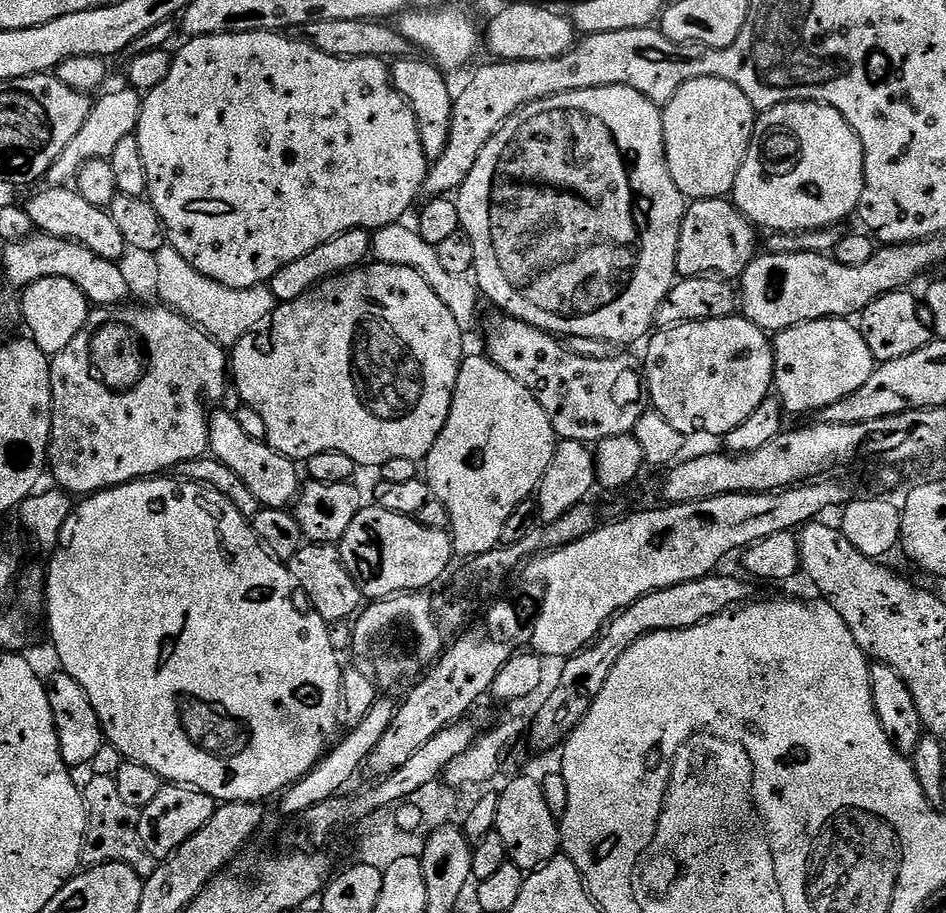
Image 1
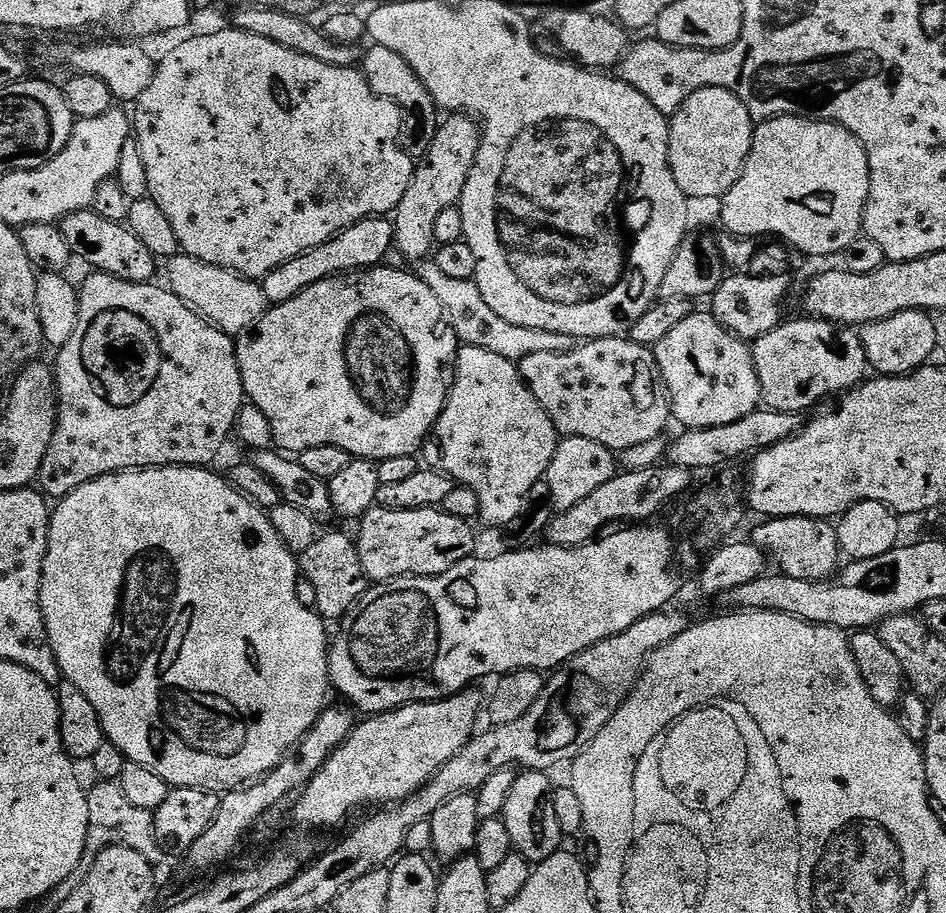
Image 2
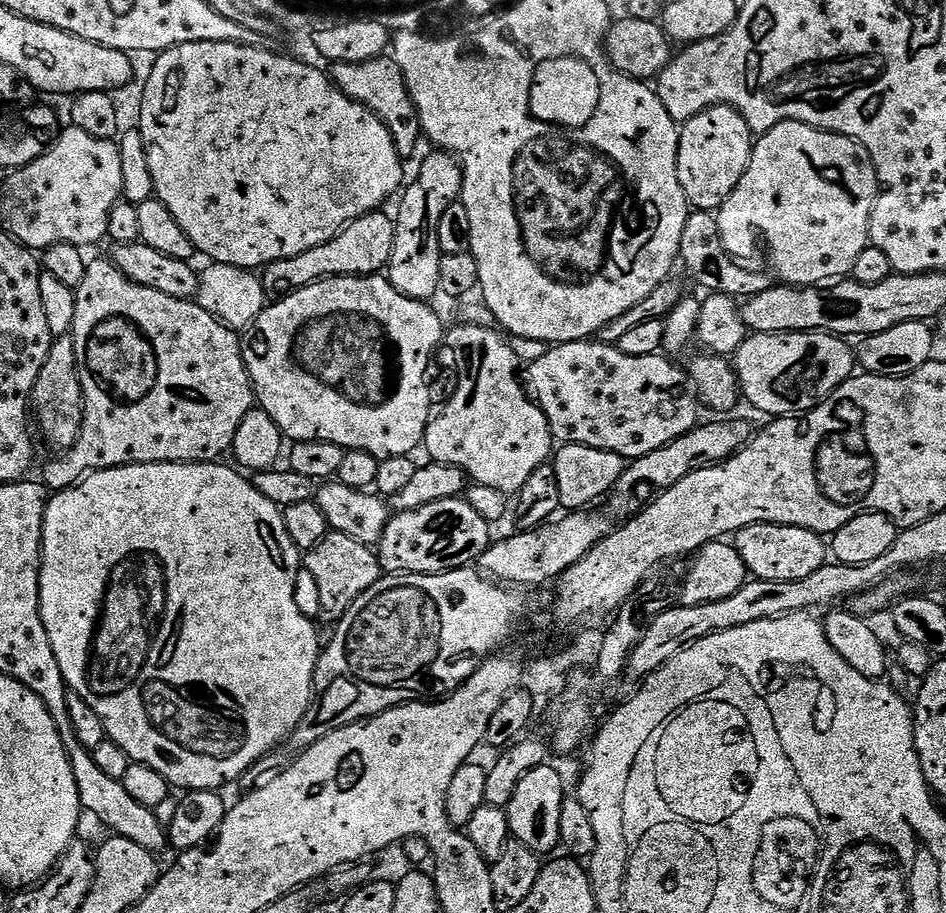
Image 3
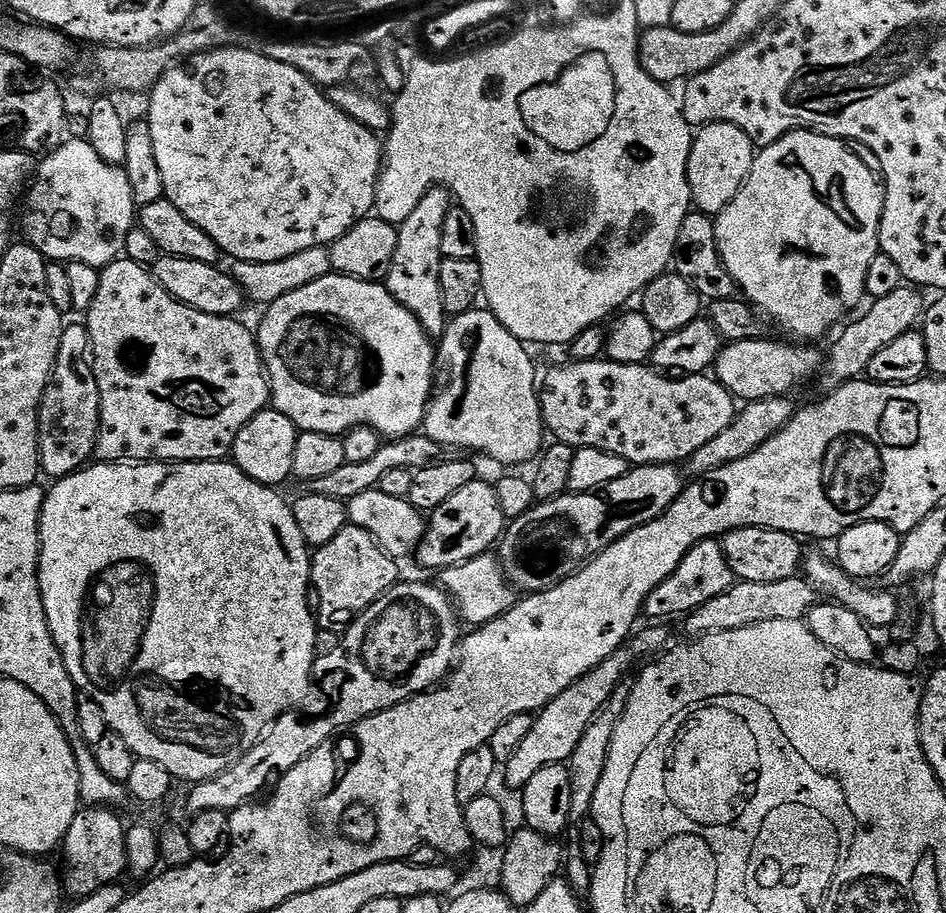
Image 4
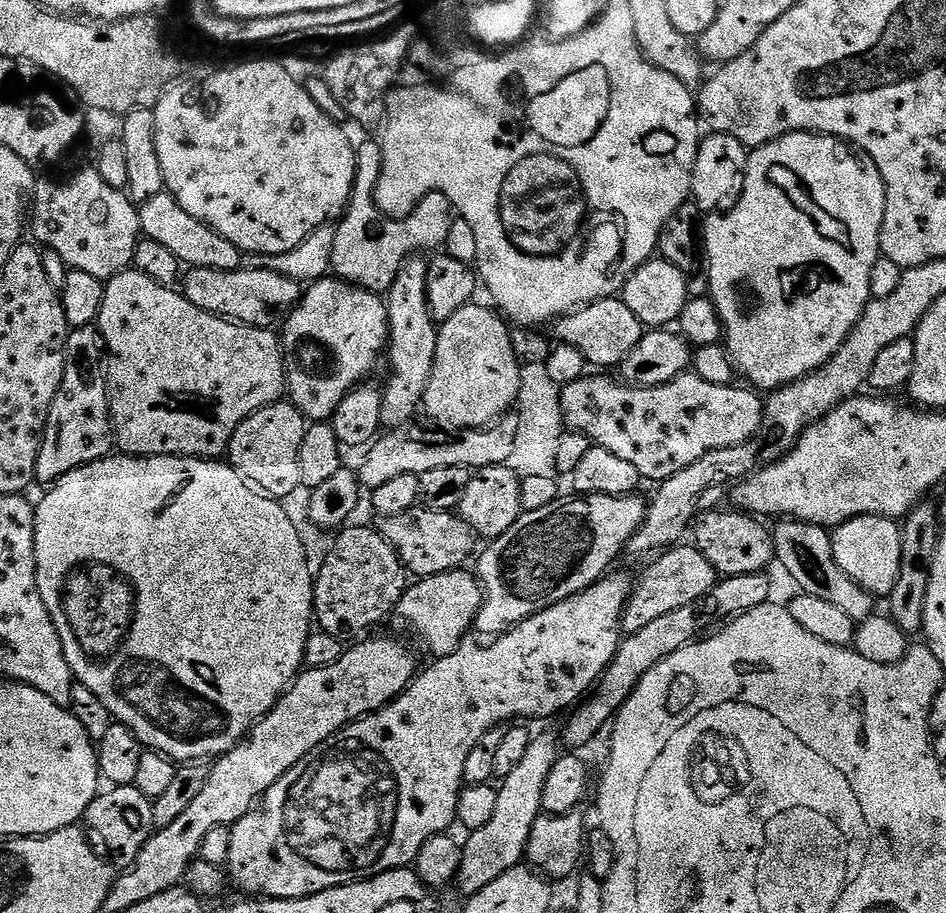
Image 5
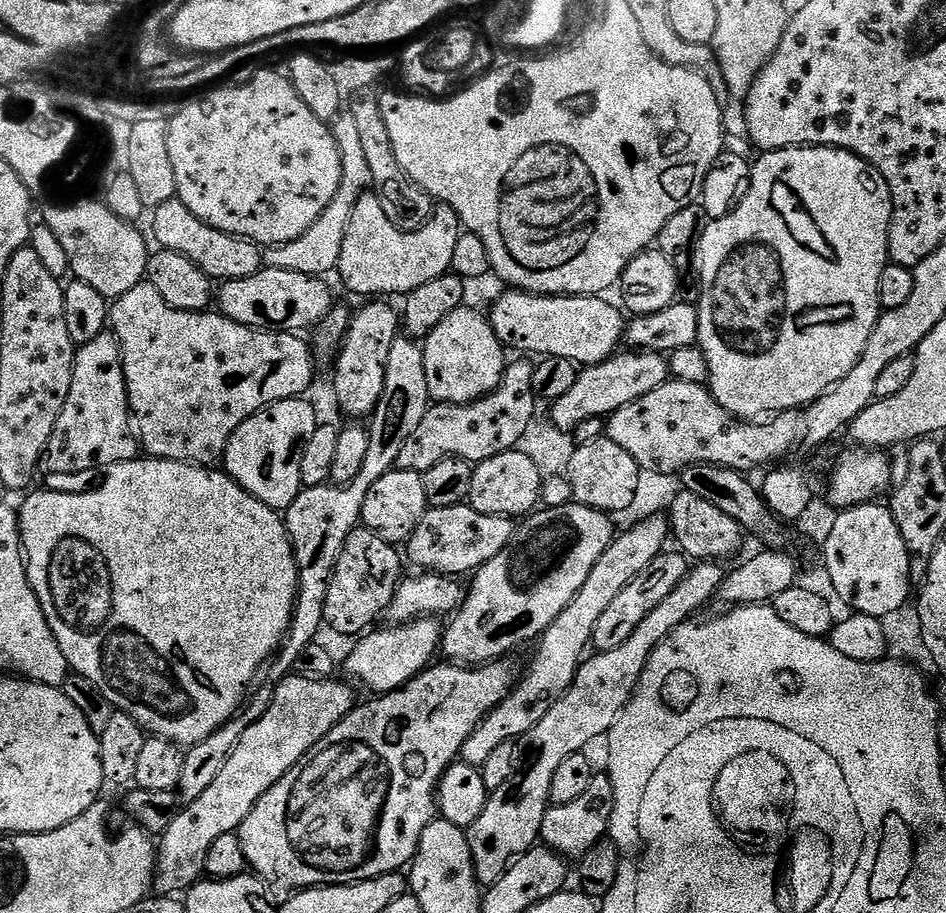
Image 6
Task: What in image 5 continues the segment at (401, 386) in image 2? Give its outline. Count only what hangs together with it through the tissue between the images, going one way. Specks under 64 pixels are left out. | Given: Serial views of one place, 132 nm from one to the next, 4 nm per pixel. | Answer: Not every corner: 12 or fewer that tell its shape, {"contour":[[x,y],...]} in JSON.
{"contour":[[339,278],[282,325],[286,396],[331,421],[388,346],[388,305]]}

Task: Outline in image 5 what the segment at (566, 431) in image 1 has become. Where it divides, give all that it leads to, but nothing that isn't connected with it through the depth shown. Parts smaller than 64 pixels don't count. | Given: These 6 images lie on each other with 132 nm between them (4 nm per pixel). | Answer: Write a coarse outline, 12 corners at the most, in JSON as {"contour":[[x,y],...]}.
{"contour":[[685,374],[581,375],[565,425],[669,480],[755,440],[764,400]]}

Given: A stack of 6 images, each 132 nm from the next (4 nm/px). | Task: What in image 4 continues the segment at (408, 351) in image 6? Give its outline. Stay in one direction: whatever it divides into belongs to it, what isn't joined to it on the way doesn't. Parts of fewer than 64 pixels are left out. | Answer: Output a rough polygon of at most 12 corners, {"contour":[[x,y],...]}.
{"contour":[[434,186],[398,225],[388,293],[443,336],[439,286],[449,193]]}

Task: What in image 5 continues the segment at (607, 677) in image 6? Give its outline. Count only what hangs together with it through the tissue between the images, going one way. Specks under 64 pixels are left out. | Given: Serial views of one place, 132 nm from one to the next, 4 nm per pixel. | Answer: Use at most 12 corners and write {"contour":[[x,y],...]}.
{"contour":[[557,737],[529,739],[469,835],[455,883],[478,894],[525,859]]}

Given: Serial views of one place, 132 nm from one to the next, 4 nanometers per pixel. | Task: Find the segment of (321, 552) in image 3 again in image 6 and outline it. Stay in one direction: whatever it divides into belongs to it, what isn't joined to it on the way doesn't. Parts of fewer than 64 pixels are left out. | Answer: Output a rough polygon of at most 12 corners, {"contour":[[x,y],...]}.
{"contour":[[358,526],[326,590],[324,624],[359,637],[400,586],[397,545]]}

